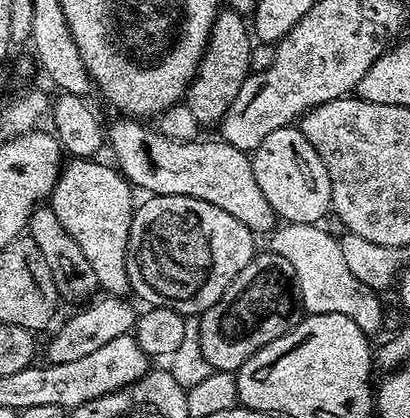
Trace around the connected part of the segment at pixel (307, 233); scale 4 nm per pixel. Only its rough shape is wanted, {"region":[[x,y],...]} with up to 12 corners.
{"region":[[287,223],[269,236],[310,315],[342,313],[364,334],[382,323],[373,288],[347,269],[323,226]]}

